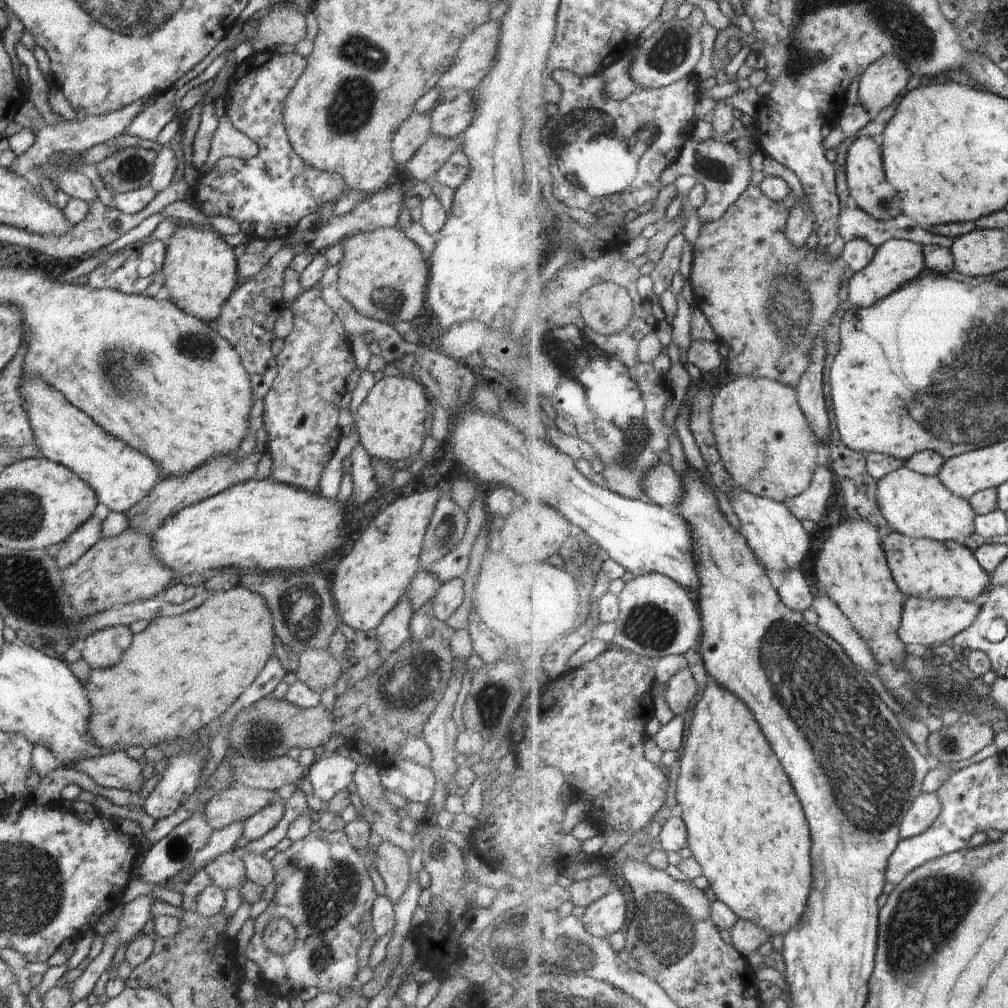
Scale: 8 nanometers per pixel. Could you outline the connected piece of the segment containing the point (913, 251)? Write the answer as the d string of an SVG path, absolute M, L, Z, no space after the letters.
M892 239L877 250L877 255L868 268L855 273L850 280L851 299L855 306L873 307L884 299L900 291L908 283L912 283L920 275L928 271L925 257L925 245L908 239Z

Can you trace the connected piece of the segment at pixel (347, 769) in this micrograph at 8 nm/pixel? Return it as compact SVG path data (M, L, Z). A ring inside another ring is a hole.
M334 754L316 760L306 772L312 784L313 795L325 803L330 802L337 792L352 784L357 765L350 757Z

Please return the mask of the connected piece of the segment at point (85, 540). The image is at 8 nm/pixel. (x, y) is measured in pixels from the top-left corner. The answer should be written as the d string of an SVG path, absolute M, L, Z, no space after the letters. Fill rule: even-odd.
M95 515L73 532L60 548L55 561L60 570L75 563L100 538L101 520Z

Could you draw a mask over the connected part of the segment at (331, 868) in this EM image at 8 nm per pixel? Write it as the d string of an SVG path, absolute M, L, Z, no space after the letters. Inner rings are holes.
M319 829L311 831L302 840L294 841L287 850L276 853L269 861L273 864L273 881L277 890L266 910L255 919L253 937L246 948L246 958L257 963L264 978L280 992L280 996L284 996L283 1004L287 1002L287 998L292 998L292 992L301 992L310 986L319 988L320 992L353 986L360 970L357 959L363 939L359 929L360 919L362 915L372 911L377 895L366 859L358 855L343 831ZM274 917L284 917L296 929L295 947L285 956L275 955L261 947L261 932Z

